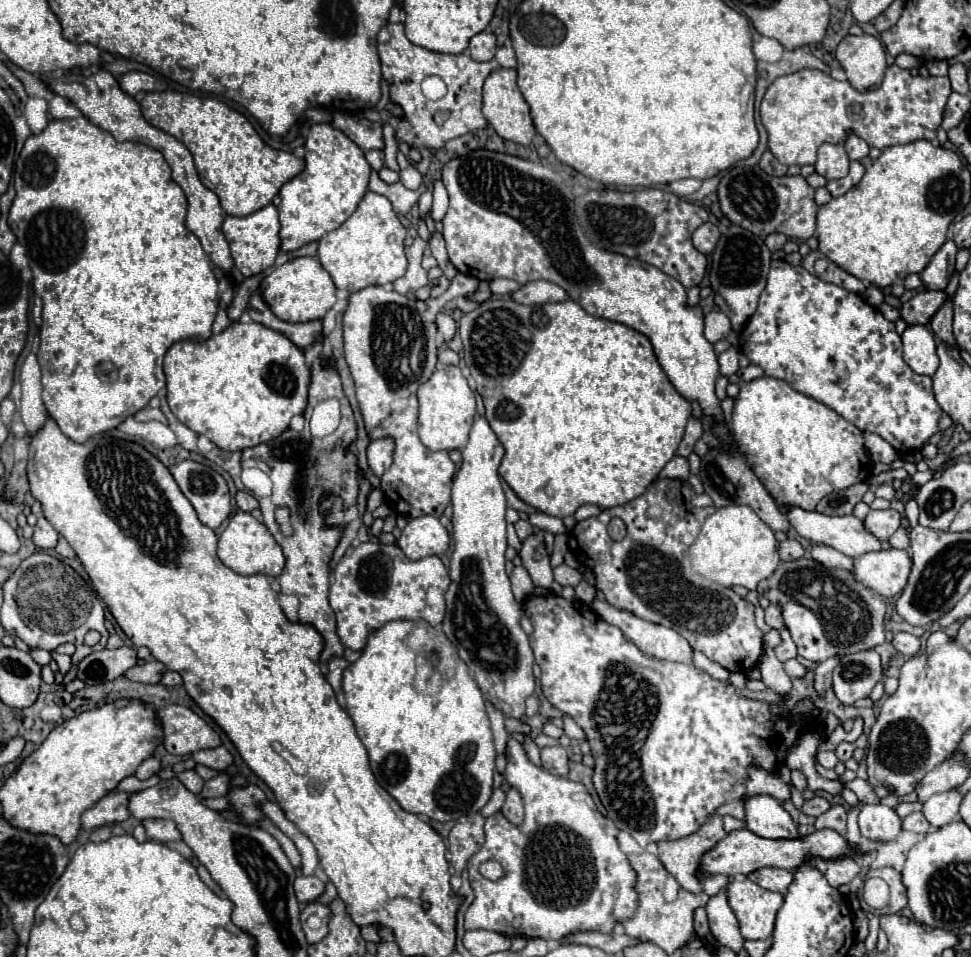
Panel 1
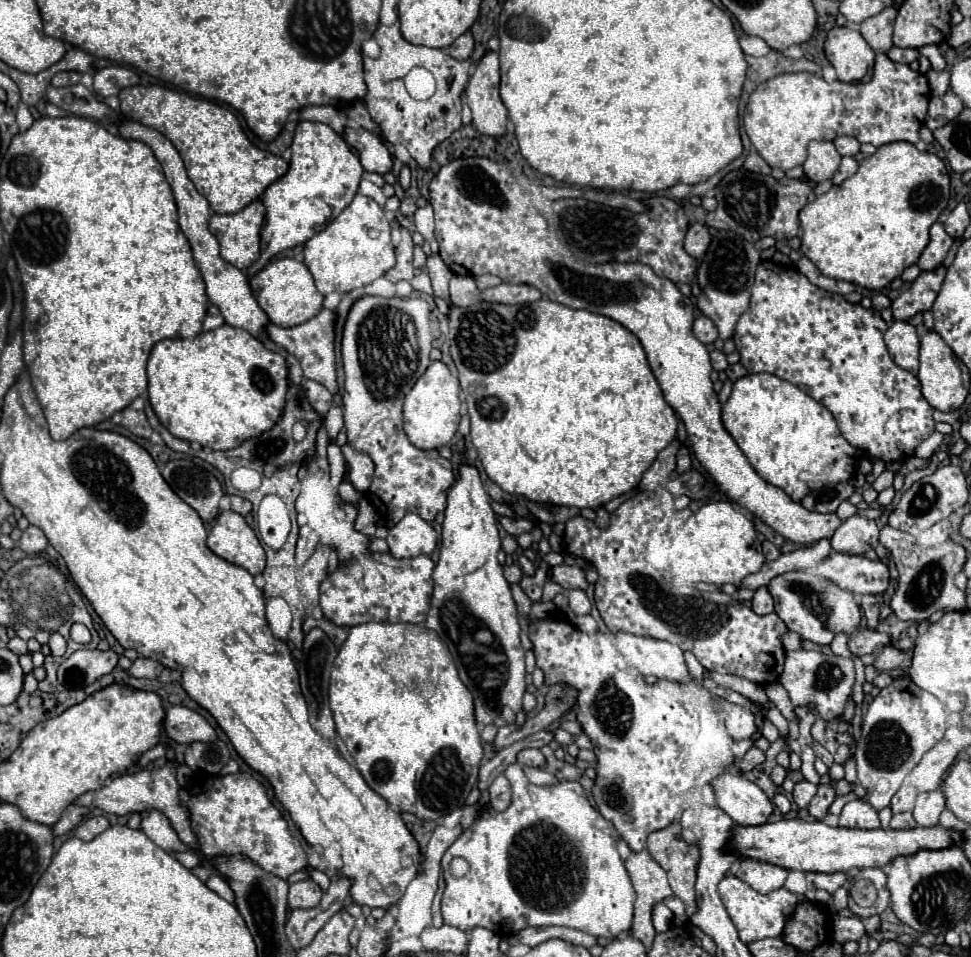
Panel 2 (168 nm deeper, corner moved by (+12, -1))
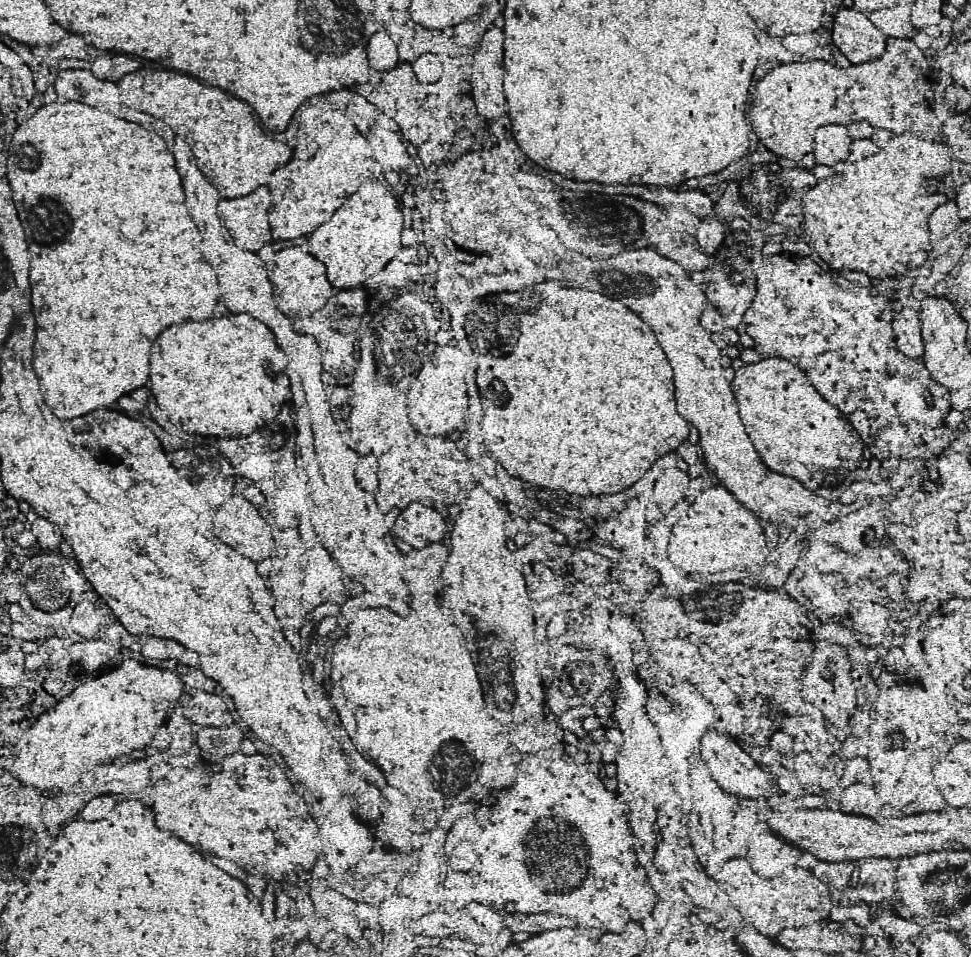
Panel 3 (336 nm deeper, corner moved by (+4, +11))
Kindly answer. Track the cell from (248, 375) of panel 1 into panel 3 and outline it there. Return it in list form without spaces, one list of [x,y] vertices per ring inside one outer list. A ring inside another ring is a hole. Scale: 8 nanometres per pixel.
[[[246,313],[206,321],[182,321],[164,329],[154,341],[150,355],[150,389],[166,417],[186,433],[212,437],[250,435],[264,421],[278,415],[286,393],[290,391],[286,365],[288,357],[276,343],[274,333],[262,321]]]

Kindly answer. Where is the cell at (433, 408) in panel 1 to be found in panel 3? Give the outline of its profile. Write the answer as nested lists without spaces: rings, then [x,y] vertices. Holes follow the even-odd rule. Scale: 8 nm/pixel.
[[[454,343],[436,347],[432,357],[426,361],[420,377],[410,385],[408,391],[408,421],[420,435],[446,435],[452,433],[466,415],[466,387],[464,387],[466,363]]]

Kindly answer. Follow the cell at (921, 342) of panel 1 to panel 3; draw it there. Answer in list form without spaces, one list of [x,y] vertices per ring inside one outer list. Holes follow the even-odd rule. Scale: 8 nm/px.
[[[904,307],[900,313],[896,313],[894,337],[896,337],[896,347],[902,355],[912,359],[920,359],[924,355],[924,341],[920,327],[922,323],[914,309]]]

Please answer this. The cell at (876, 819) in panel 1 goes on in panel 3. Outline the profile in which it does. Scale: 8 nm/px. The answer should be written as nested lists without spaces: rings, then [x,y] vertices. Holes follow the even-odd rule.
[[[854,783],[846,787],[840,797],[838,797],[838,807],[844,813],[850,815],[866,815],[866,817],[876,817],[882,801],[878,799],[878,793],[874,787],[864,785],[864,783]]]

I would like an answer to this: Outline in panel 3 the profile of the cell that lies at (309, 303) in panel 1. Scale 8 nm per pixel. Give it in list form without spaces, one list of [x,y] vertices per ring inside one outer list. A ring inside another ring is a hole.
[[[288,247],[278,251],[274,261],[268,263],[268,277],[274,285],[274,301],[278,309],[288,317],[310,315],[318,311],[334,293],[334,287],[326,279],[324,263],[308,251],[302,251],[300,247]]]

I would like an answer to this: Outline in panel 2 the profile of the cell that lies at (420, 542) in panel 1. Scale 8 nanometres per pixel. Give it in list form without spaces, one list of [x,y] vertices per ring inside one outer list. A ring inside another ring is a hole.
[[[408,513],[388,531],[386,543],[396,559],[408,559],[430,555],[436,549],[438,535],[430,523],[422,521],[422,517],[418,517],[416,513]]]

